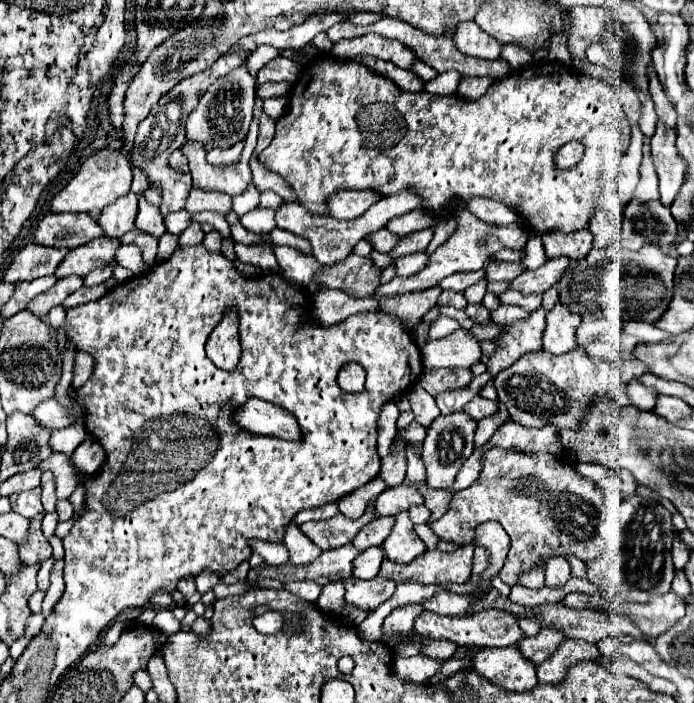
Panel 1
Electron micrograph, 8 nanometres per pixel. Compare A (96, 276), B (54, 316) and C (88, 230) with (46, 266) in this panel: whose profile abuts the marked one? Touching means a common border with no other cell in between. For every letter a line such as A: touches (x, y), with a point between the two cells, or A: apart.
A: apart
B: apart
C: touches (48, 246)

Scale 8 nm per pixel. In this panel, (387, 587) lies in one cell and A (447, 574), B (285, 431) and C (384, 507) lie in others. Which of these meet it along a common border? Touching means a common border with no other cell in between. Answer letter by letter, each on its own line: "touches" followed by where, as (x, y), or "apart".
A: touches (387, 578)
B: apart
C: apart

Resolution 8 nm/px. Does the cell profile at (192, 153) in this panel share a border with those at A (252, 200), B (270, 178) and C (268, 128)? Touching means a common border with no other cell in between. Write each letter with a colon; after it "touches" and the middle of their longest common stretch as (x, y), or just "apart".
A: touches (243, 189)
B: touches (250, 168)
C: touches (258, 133)

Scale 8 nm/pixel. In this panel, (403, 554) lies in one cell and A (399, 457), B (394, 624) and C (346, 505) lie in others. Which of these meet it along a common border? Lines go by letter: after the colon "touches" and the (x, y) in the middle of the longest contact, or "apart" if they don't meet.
A: apart
B: apart
C: apart

